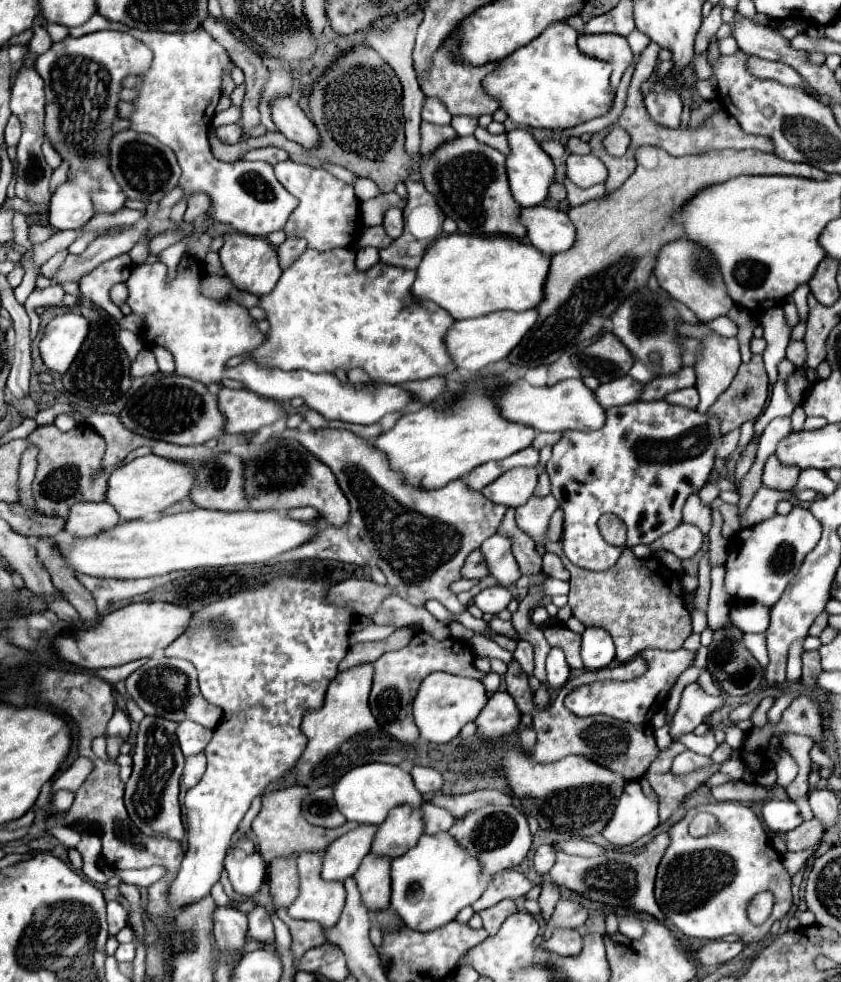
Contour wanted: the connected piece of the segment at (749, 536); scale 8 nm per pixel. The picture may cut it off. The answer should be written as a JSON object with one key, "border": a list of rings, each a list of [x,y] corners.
{"border":[[[795,505],[789,515],[775,515],[749,529],[741,529],[731,537],[729,555],[725,561],[725,589],[733,599],[759,601],[761,605],[775,605],[787,583],[799,571],[805,555],[819,541],[819,523],[809,509]]]}

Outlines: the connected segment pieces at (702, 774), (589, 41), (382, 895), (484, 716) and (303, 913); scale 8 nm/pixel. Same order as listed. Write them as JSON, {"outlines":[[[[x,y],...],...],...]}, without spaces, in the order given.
{"outlines":[[[[711,763],[705,767],[697,767],[691,773],[675,775],[671,771],[667,773],[645,773],[645,779],[651,783],[655,793],[661,797],[659,801],[659,823],[665,823],[681,805],[681,801],[691,795],[699,785],[703,785],[705,779],[719,773],[723,763]]],[[[579,35],[577,45],[587,57],[595,57],[613,65],[611,93],[615,93],[625,69],[633,61],[633,53],[627,45],[627,39],[621,35]]],[[[365,857],[357,873],[353,875],[353,879],[357,881],[357,889],[361,893],[361,901],[371,913],[389,907],[389,893],[391,893],[389,863],[391,859],[371,861],[371,857]]],[[[497,691],[489,697],[487,705],[483,707],[475,723],[477,723],[477,731],[485,739],[499,739],[511,733],[513,729],[517,729],[519,717],[521,713],[515,707],[513,697],[507,691]]],[[[303,853],[297,859],[301,893],[287,907],[293,919],[317,921],[321,927],[331,927],[339,921],[345,907],[345,887],[339,881],[321,879],[321,855]]]]}

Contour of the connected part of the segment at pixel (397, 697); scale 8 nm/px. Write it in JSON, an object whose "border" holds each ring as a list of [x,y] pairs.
{"border":[[[419,631],[407,647],[381,655],[373,663],[373,667],[375,667],[375,675],[373,675],[371,695],[369,695],[371,713],[387,733],[395,735],[395,739],[399,739],[403,743],[415,743],[419,737],[417,725],[413,723],[411,703],[413,703],[413,697],[415,697],[423,677],[427,677],[433,671],[469,675],[475,679],[483,677],[483,673],[477,671],[477,667],[473,665],[473,651],[467,643],[457,641],[457,653],[455,653],[455,639],[435,641],[429,633],[423,633],[423,631]]]}

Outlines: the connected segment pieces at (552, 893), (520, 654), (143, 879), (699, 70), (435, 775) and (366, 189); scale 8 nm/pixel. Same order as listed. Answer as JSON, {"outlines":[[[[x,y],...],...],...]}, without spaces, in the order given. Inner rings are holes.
{"outlines":[[[[545,881],[541,885],[541,897],[539,897],[539,905],[541,905],[541,913],[543,913],[545,921],[547,921],[547,917],[551,917],[557,901],[559,901],[559,887]]],[[[519,641],[517,643],[517,649],[515,649],[515,653],[513,653],[513,657],[519,661],[519,665],[523,667],[523,671],[528,676],[533,675],[534,671],[534,649],[531,647],[531,643],[527,643],[527,641]]],[[[158,866],[150,867],[149,870],[113,870],[105,868],[103,872],[108,879],[117,877],[123,883],[148,887],[161,879],[165,875],[166,870],[163,867]]],[[[704,52],[700,55],[697,55],[693,59],[695,61],[695,72],[698,79],[710,79],[713,77],[713,69],[707,61],[707,53]]],[[[415,765],[411,769],[411,777],[415,781],[415,787],[421,791],[421,793],[435,793],[441,789],[443,785],[443,777],[439,771],[431,769],[431,767],[421,767],[421,765]]],[[[361,177],[361,179],[355,181],[355,195],[357,195],[361,201],[375,199],[377,193],[381,193],[381,191],[379,191],[379,187],[377,187],[371,179],[363,179],[363,177]]]]}

